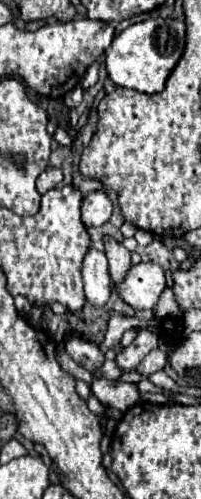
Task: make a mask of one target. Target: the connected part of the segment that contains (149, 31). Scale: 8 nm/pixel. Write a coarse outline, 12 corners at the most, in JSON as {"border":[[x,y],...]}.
{"border":[[145,19],[105,51],[109,79],[159,93],[183,55],[185,23]]}

